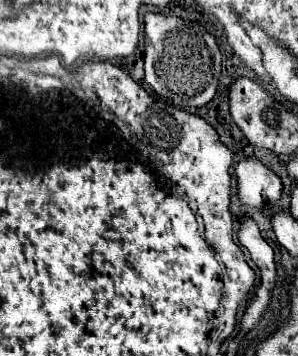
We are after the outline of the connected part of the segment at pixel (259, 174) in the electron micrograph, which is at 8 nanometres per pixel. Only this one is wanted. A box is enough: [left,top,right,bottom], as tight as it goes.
[234,159,282,209]

